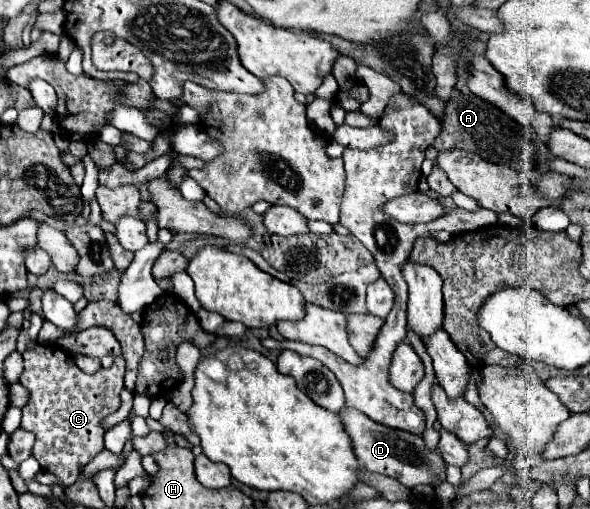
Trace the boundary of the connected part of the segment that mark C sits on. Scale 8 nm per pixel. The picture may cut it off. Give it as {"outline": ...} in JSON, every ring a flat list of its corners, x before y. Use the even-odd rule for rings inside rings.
{"outline":[[39,344,33,350,25,350,23,358,25,370,19,382,31,392,31,398,23,408,21,428,31,430,37,436,33,458,67,488,81,476,81,468,103,450,103,418,119,410,125,360,117,356,111,368,99,368,95,374,85,374,77,368,73,356,55,344]]}

